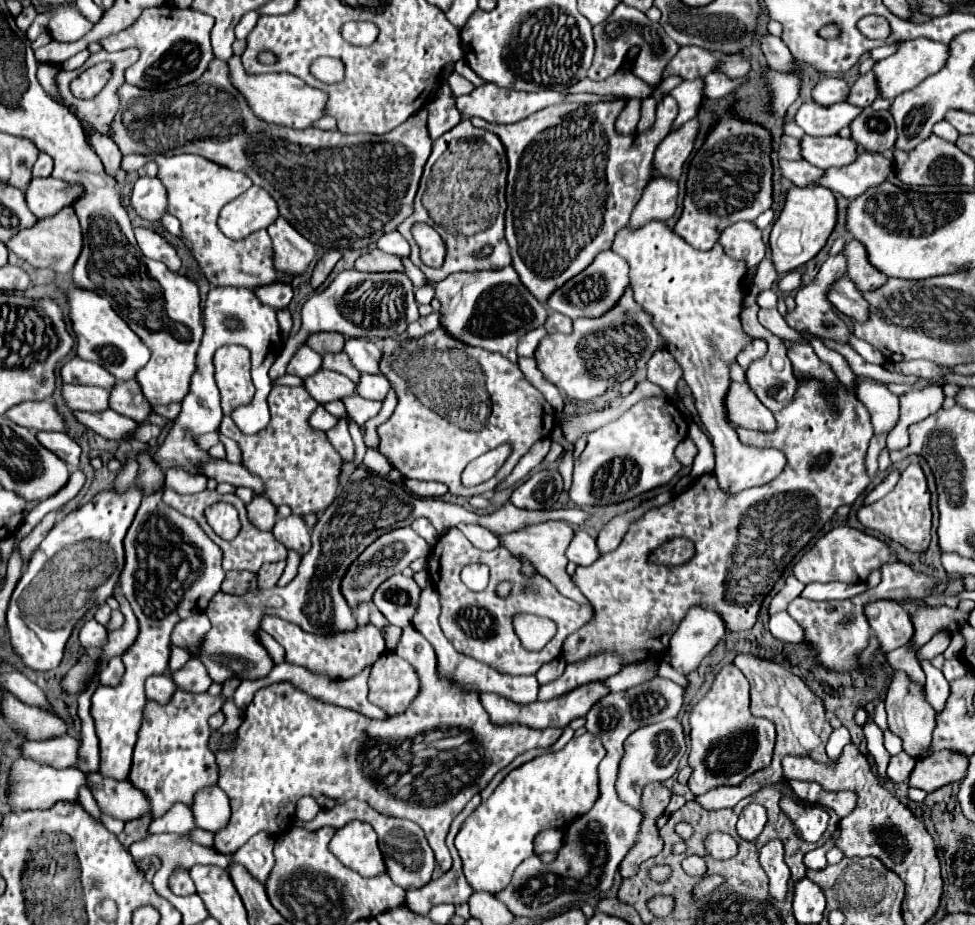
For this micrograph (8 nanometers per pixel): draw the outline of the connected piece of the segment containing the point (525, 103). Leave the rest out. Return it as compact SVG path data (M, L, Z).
M486 83L482 87L476 87L470 95L456 97L456 107L462 113L462 117L478 115L490 123L516 123L516 121L540 111L542 107L564 103L564 101L572 101L572 97L564 97L562 93L522 93L522 91L512 91L512 89L500 89L492 83Z

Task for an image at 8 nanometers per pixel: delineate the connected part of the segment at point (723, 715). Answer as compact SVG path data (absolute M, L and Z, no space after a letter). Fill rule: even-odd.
M724 665L712 683L712 689L690 713L690 791L702 795L720 785L740 785L746 777L770 765L774 741L774 723L750 713L748 679L738 667Z

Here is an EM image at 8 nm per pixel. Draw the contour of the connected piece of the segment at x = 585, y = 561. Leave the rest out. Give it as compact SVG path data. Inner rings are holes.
M574 531L570 547L566 549L566 557L576 565L592 565L600 555L596 541L586 531Z

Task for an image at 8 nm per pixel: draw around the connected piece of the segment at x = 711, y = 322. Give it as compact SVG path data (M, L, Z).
M650 221L650 225L636 231L628 227L618 231L612 251L628 261L630 285L636 301L654 315L654 325L660 331L666 351L670 351L684 369L684 379L692 389L700 423L712 439L716 455L714 473L722 489L738 493L776 479L786 467L786 457L780 451L744 447L736 429L728 421L724 405L732 383L730 365L754 339L742 329L740 321L746 297L746 263L728 257L722 245L710 251L698 251L686 245L686 241L660 221Z

